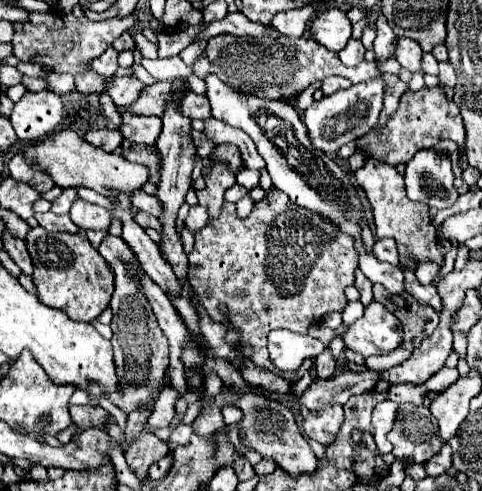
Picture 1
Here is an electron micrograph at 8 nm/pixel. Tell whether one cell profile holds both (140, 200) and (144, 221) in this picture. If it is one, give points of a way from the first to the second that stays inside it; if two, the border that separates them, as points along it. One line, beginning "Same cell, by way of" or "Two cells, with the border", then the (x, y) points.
Two cells, with the border (140, 211), (158, 217)

